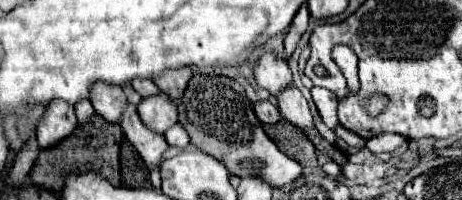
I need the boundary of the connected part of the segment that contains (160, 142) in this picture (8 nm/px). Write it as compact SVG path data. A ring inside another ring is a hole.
M127 103L127 109L123 111L123 119L121 119L121 127L127 135L127 139L131 141L131 145L139 151L139 155L143 157L143 161L147 163L147 167L157 167L161 163L161 155L163 151L169 147L165 137L143 127L137 107Z

